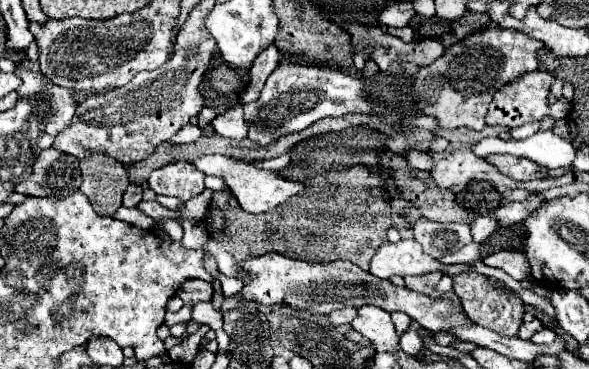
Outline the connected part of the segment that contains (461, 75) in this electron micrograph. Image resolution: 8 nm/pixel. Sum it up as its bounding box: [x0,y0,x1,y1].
[410,26,544,130]

